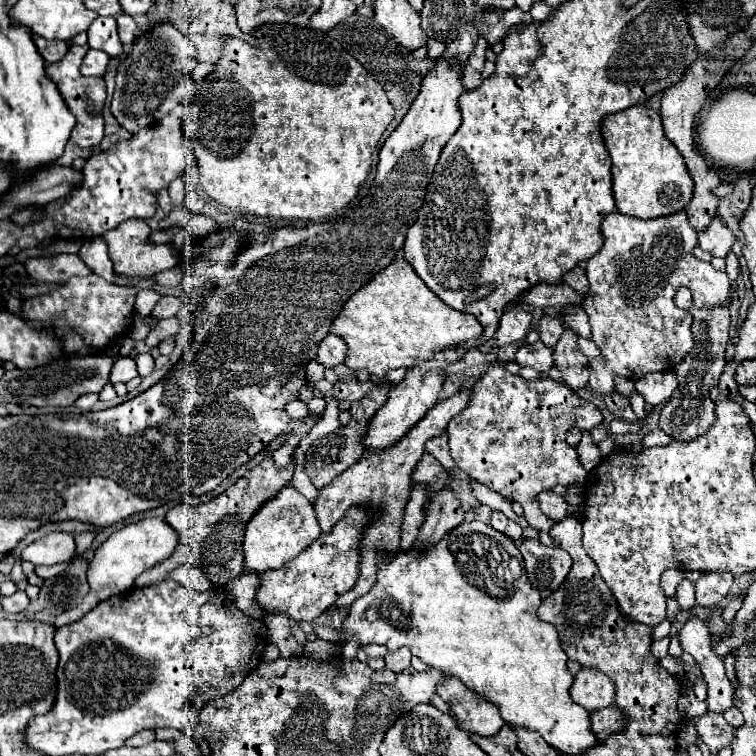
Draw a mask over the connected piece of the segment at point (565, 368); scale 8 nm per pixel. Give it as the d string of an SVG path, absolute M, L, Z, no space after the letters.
M563 321L563 335L557 341L555 347L555 367L563 373L565 385L569 385L573 391L587 385L589 379L589 359L579 351L577 339L579 335Z

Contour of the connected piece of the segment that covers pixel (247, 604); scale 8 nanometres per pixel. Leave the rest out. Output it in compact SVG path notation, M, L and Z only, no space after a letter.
M243 573L227 583L227 589L233 593L237 609L245 611L245 615L259 617L261 609L255 605L255 593L261 585L261 577L257 573Z

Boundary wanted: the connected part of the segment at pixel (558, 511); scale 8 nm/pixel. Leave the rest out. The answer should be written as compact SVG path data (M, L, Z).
M543 491L537 495L539 509L551 519L565 519L567 517L567 501L553 491Z

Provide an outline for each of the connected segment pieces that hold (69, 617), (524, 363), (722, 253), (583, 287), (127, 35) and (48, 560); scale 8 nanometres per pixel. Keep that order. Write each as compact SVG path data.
M145 517L145 519L123 525L105 543L101 543L101 547L95 551L95 557L89 565L89 585L91 585L91 589L85 595L83 603L75 609L69 609L69 611L61 613L55 621L55 627L63 627L63 625L69 625L73 621L79 621L99 601L105 601L111 595L119 595L119 593L125 593L127 589L131 589L133 581L143 571L151 569L153 565L157 565L159 561L167 559L173 553L177 541L179 541L177 531L171 525L167 525L165 517Z
M541 341L533 345L521 345L515 353L515 363L519 367L531 367L539 373L547 373L553 367L553 349L543 345Z
M719 215L713 217L707 229L699 231L699 247L711 253L713 257L727 257L733 241L735 241L735 235L731 233L729 227L723 225Z
M575 267L569 273L565 273L563 275L563 283L569 285L571 289L575 289L579 295L585 295L589 291L589 281L587 281L585 271L581 267Z
M127 13L115 15L115 21L117 21L117 25L119 25L119 39L121 39L125 51L129 51L133 39L135 39L135 35L137 35L137 25L135 25L133 17L127 15Z
M55 531L55 533L49 533L49 535L33 541L31 545L27 545L23 549L23 561L31 561L33 565L57 565L57 563L69 561L73 557L73 553L75 553L75 537L69 533Z

